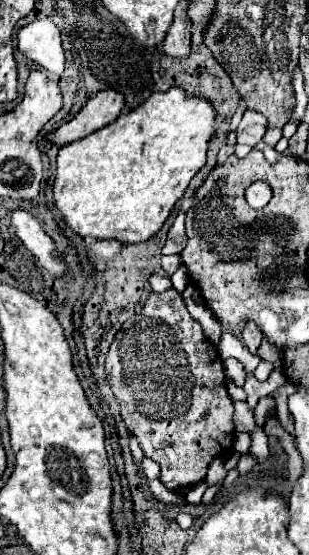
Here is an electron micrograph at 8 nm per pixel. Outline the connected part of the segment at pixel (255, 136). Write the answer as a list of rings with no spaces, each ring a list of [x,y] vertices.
[[[246,110],[238,128],[236,128],[236,138],[240,144],[248,144],[248,146],[256,146],[266,130],[266,118],[260,112],[254,110]]]

